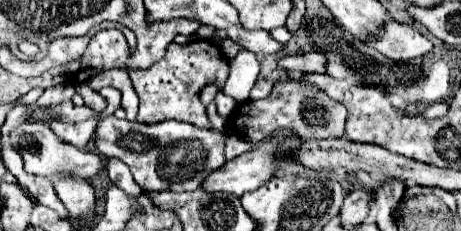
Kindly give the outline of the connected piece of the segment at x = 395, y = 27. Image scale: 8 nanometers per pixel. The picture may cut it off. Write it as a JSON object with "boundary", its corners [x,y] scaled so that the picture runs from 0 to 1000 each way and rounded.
{"boundary":[[[842,95],[824,165],[803,182],[803,199],[850,260],[911,251],[937,216],[933,173],[924,173],[902,121],[868,95]]]}

